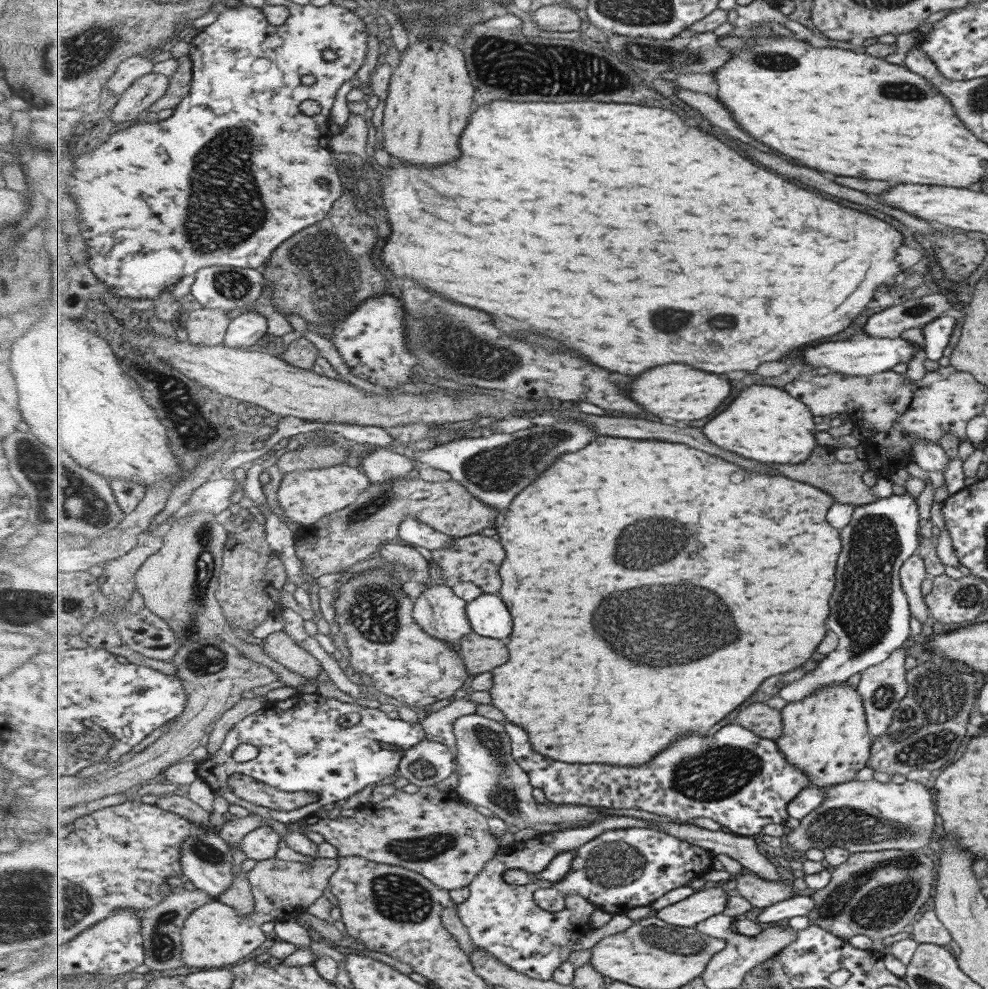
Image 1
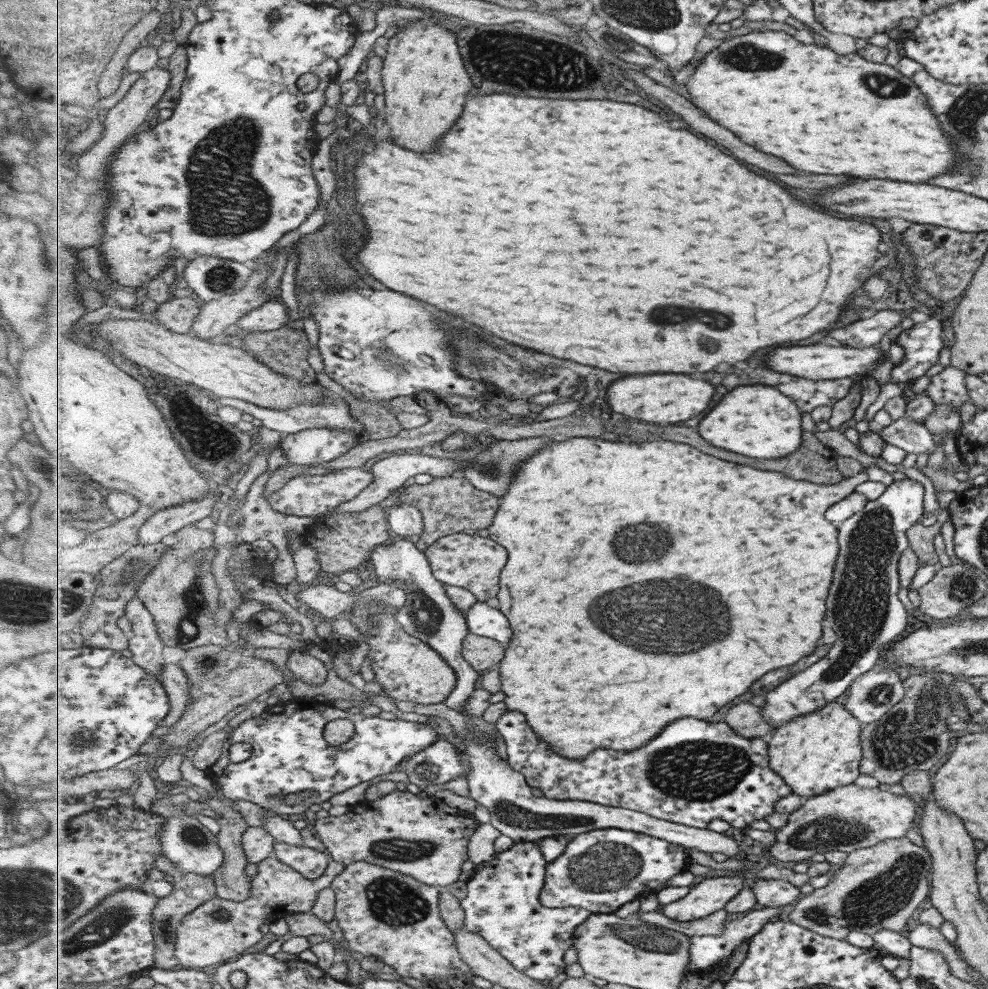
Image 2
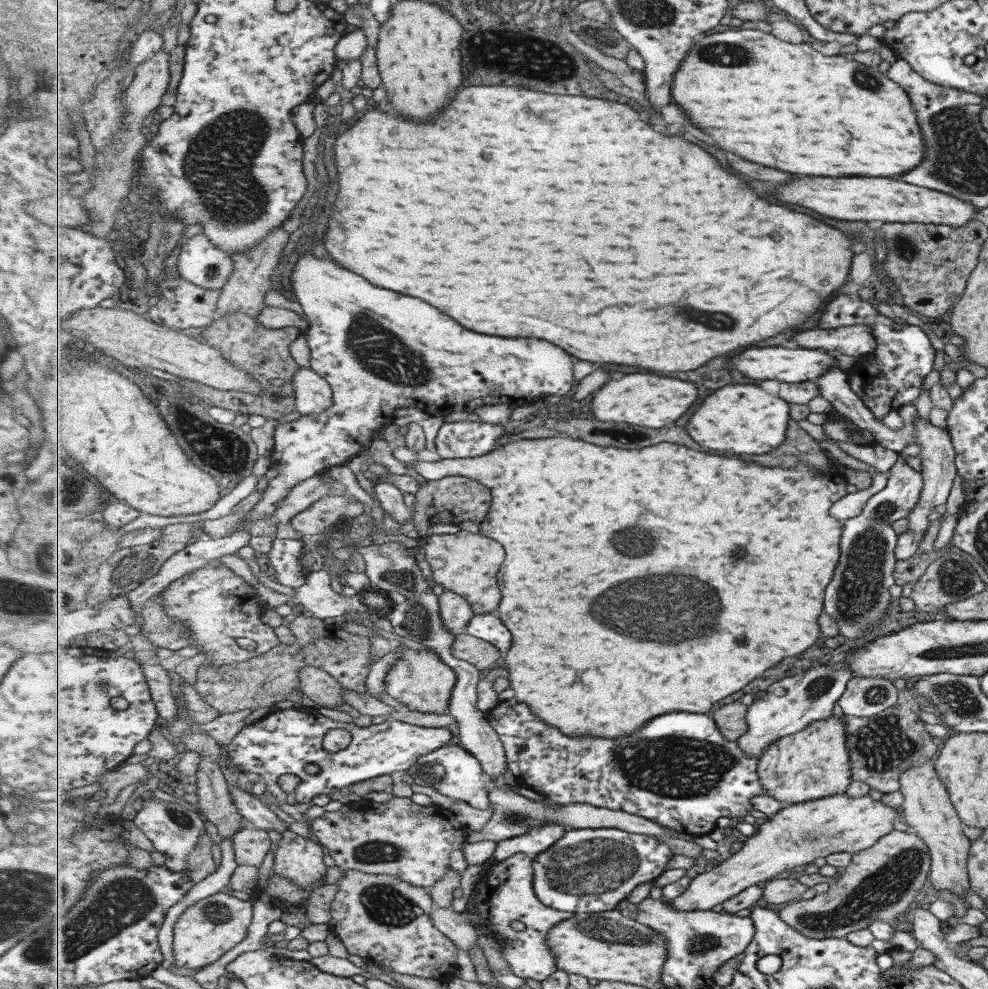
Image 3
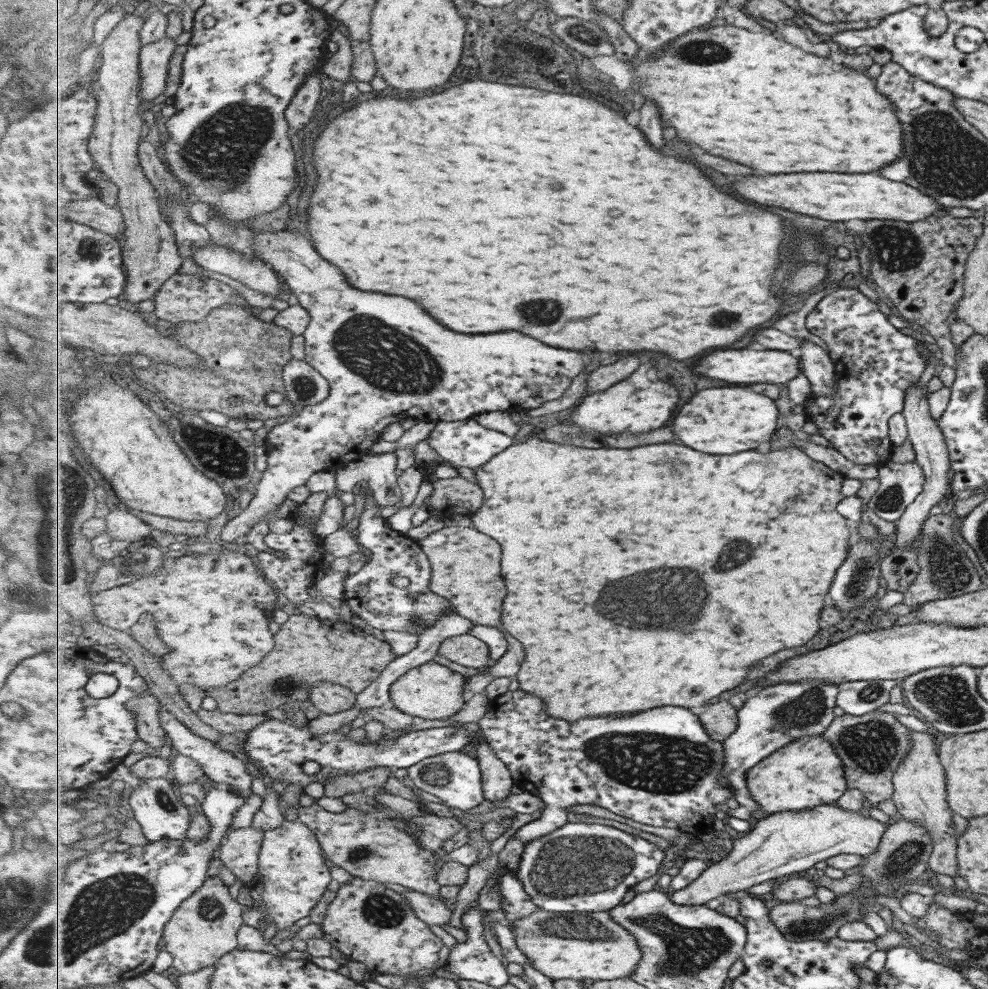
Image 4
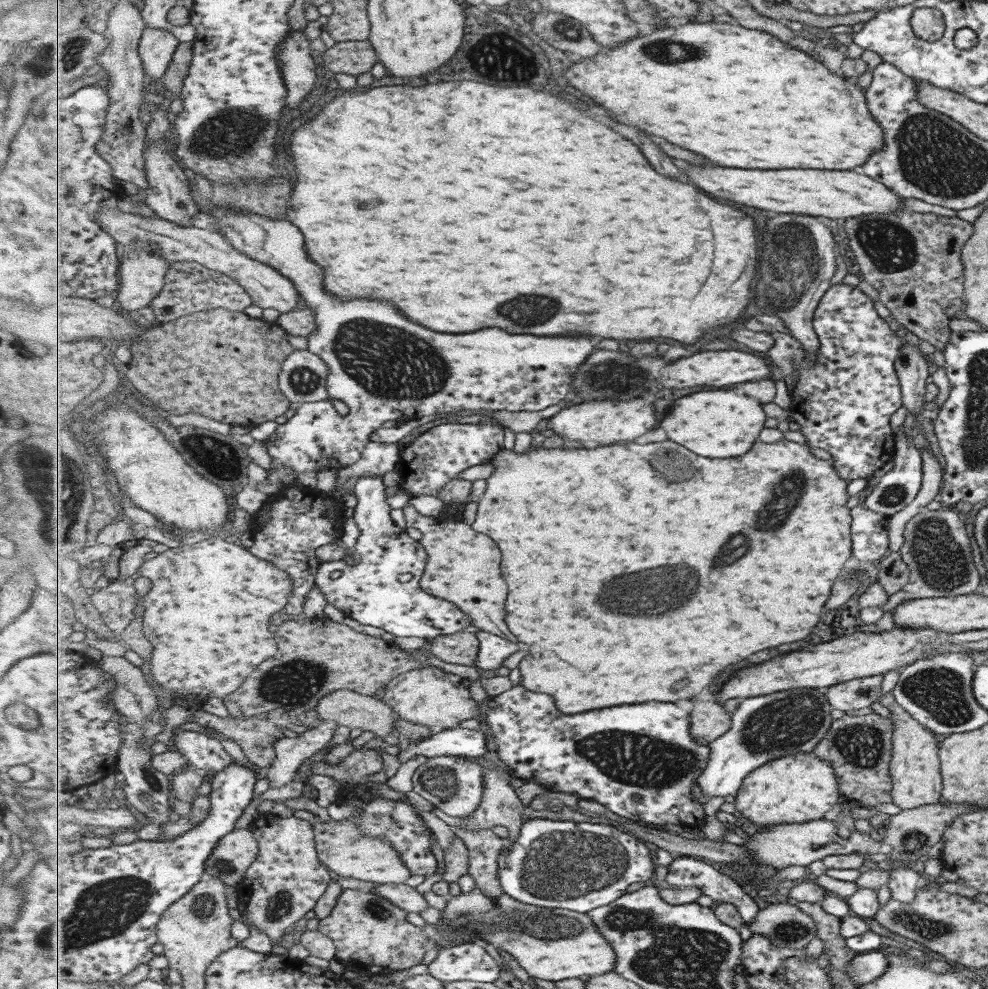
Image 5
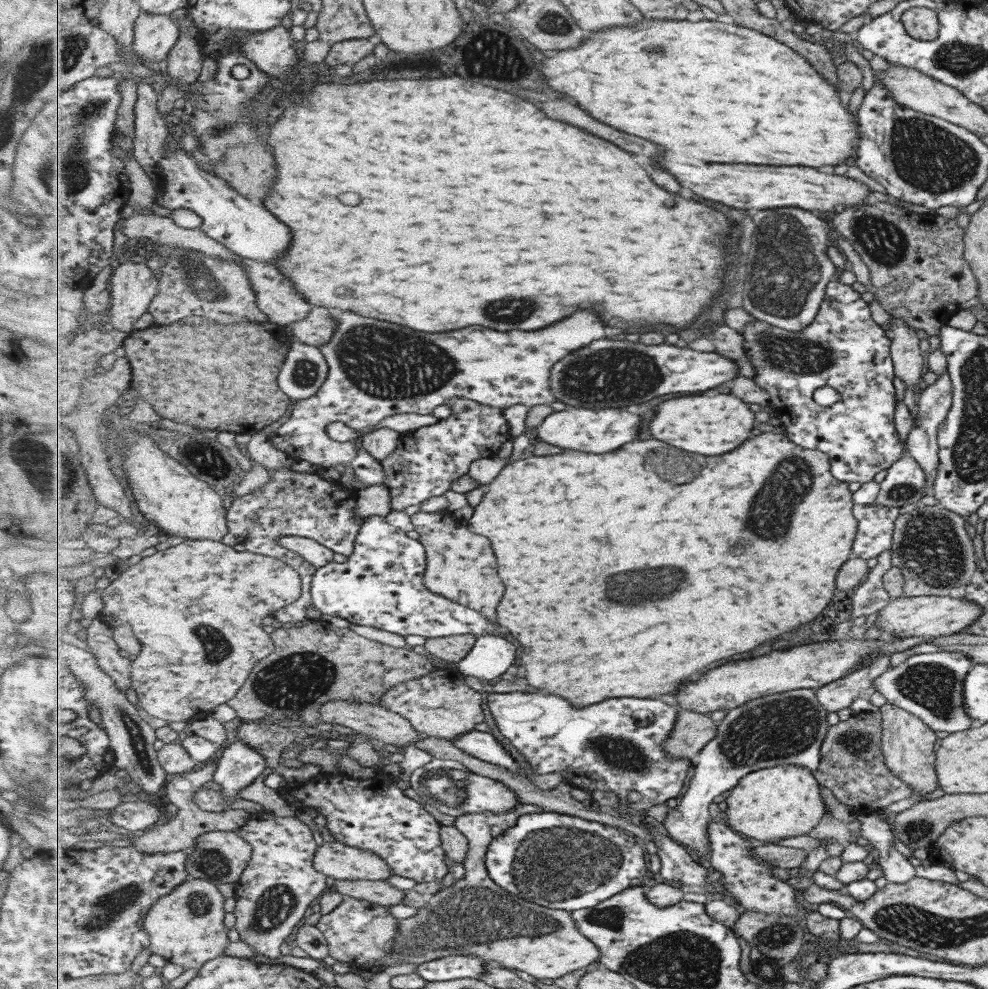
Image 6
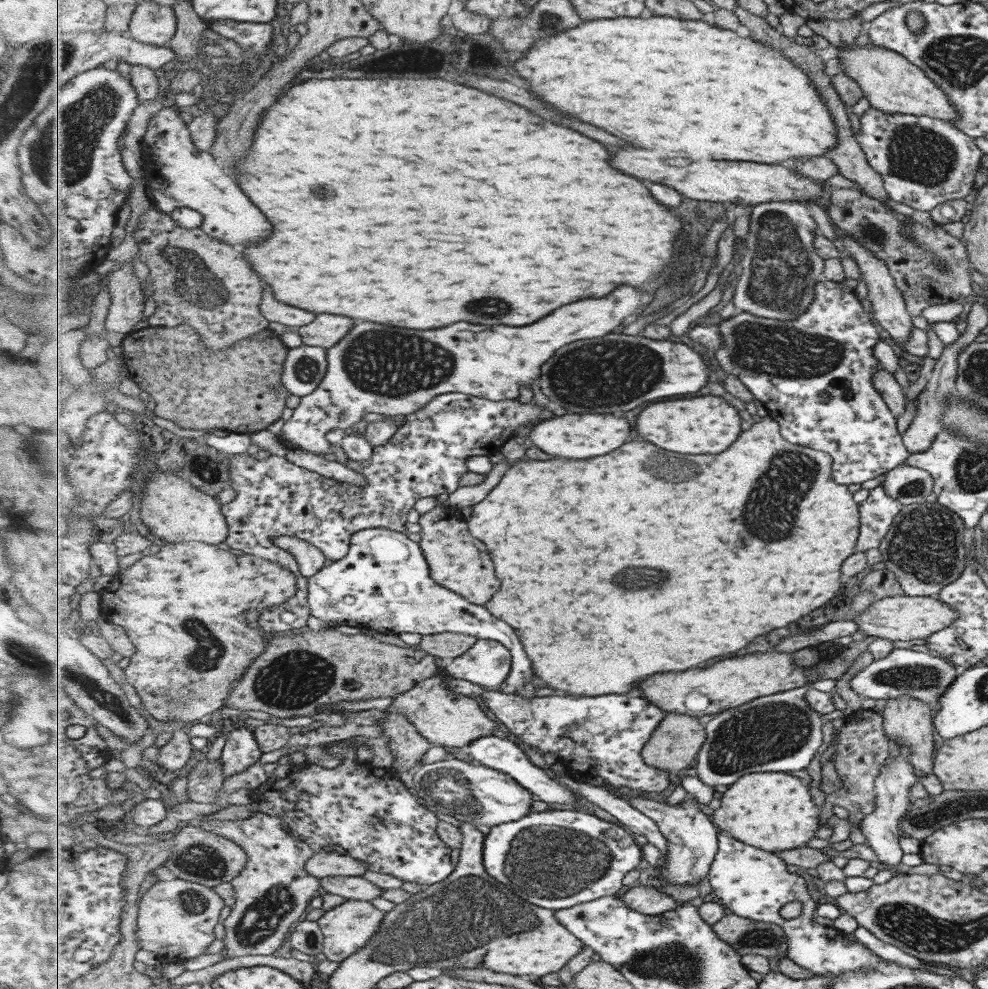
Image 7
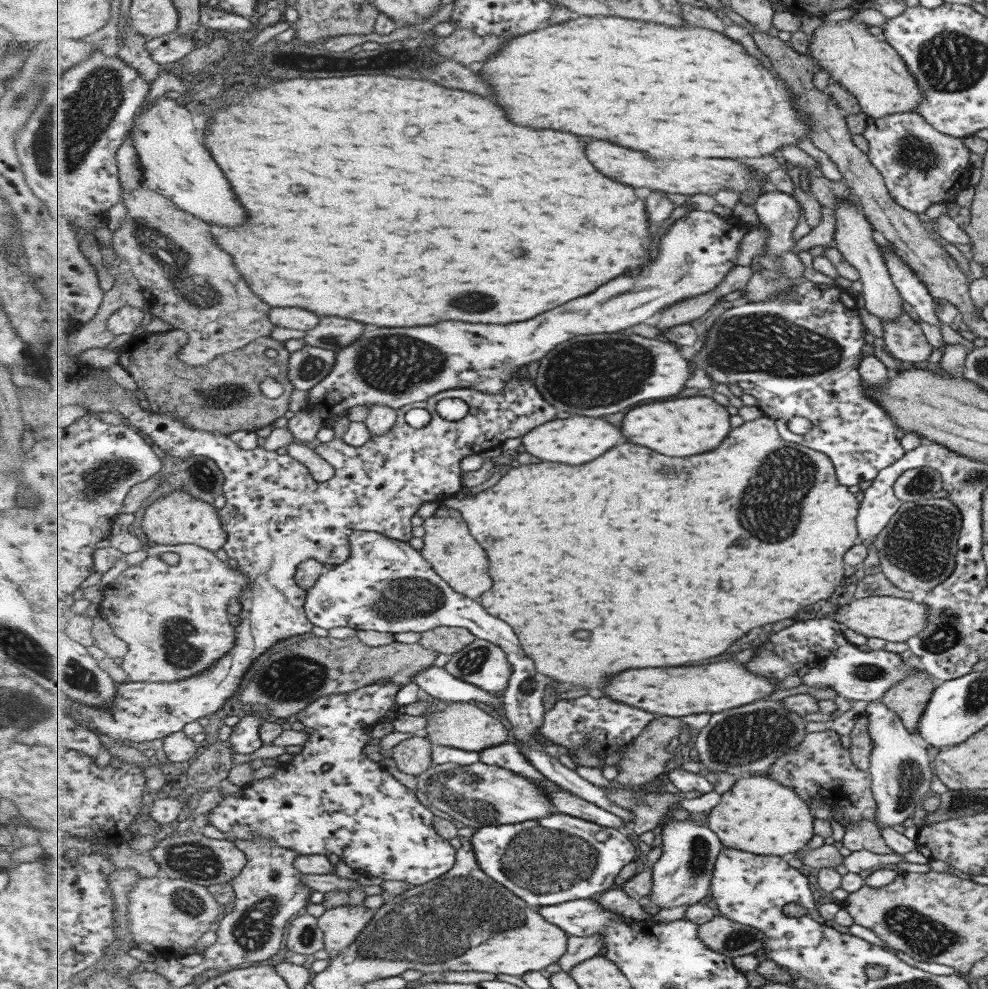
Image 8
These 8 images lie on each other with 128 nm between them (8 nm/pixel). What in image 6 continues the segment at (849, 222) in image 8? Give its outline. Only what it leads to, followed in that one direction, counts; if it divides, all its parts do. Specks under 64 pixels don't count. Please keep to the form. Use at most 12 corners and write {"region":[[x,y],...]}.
{"region":[[891,316],[889,354],[894,377],[913,390],[925,354],[916,332]]}

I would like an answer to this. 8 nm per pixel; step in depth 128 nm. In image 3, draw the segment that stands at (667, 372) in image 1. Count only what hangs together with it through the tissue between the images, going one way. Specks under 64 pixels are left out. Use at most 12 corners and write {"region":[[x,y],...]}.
{"region":[[627,374],[591,401],[594,418],[663,428],[699,402],[679,378]]}

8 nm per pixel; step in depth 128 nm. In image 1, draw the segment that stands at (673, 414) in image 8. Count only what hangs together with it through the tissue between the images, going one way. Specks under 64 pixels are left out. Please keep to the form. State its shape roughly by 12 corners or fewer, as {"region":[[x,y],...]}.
{"region":[[747,388],[703,432],[759,462],[801,464],[815,416],[789,392]]}

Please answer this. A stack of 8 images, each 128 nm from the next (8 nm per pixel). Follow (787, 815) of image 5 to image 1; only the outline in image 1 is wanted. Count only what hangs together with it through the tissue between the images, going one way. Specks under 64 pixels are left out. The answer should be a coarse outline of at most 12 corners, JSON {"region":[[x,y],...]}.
{"region":[[845,681],[782,709],[776,740],[812,786],[853,780],[871,744]]}

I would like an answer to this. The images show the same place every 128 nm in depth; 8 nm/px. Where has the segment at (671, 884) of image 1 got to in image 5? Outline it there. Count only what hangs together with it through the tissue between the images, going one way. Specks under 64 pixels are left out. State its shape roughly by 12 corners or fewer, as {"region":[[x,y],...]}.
{"region":[[533,819],[501,850],[504,892],[588,913],[651,880],[619,827]]}

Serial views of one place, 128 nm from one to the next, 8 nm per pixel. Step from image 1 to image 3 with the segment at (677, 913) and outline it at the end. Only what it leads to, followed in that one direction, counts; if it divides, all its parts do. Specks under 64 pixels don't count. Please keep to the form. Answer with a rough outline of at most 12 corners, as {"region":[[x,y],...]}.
{"region":[[837,793],[792,804],[671,904],[747,888],[893,830],[896,808]]}

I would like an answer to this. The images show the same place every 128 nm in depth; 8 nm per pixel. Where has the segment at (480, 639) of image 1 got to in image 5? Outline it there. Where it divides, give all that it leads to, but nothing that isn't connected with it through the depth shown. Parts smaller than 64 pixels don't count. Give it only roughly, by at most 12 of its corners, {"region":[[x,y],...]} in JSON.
{"region":[[465,630],[431,639],[431,652],[451,664],[474,666],[480,642]]}

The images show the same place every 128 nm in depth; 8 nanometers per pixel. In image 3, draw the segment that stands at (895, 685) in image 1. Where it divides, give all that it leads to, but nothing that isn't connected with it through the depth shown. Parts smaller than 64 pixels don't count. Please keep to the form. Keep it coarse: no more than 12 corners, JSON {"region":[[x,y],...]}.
{"region":[[852,677],[838,699],[843,715],[889,709],[897,688],[883,677]]}

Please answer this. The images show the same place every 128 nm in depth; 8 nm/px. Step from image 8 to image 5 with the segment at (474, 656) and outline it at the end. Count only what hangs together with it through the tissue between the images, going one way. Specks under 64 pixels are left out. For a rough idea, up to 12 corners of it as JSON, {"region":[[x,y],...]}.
{"region":[[476,632],[480,642],[475,667],[495,670],[519,650],[495,633]]}

